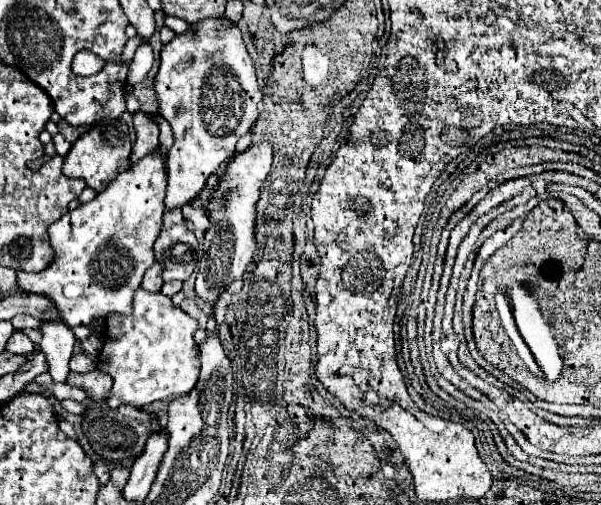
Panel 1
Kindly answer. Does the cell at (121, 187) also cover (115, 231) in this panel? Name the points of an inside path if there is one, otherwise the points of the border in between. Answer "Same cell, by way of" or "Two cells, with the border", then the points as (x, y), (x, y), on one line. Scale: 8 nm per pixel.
Same cell, by way of (106, 218)

